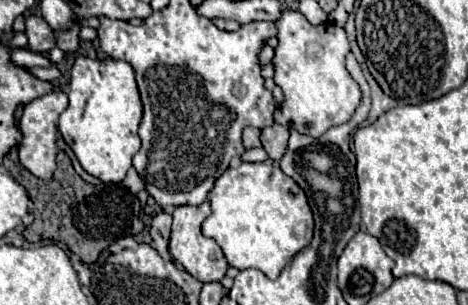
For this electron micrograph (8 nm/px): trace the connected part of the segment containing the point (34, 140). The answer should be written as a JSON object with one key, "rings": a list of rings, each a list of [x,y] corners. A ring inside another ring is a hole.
{"rings":[[[54,88],[54,92],[32,100],[24,108],[24,114],[20,118],[20,128],[24,134],[22,146],[18,150],[20,164],[40,180],[50,180],[54,170],[56,170],[56,162],[54,162],[56,152],[58,152],[58,148],[56,148],[56,122],[58,122],[58,116],[62,114],[62,110],[66,108],[66,104],[68,104],[68,96],[64,92],[60,92],[60,88]]]}

